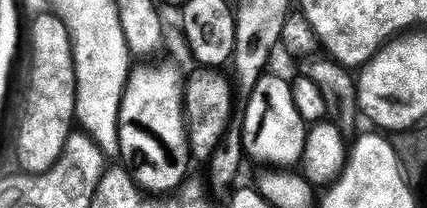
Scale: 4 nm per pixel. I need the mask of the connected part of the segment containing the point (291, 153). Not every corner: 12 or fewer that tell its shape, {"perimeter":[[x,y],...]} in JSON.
{"perimeter":[[273,71],[244,102],[243,145],[269,167],[293,167],[307,122]]}

